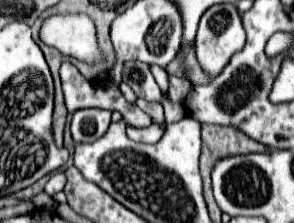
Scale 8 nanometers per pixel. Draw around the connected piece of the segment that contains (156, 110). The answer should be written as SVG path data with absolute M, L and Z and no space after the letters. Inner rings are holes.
M136 100L136 104L152 118L152 122L154 124L160 124L160 126L164 126L164 110L162 110L162 106L158 106L156 102L146 102L146 100Z

